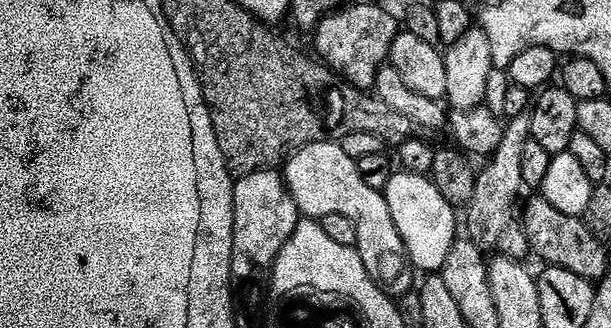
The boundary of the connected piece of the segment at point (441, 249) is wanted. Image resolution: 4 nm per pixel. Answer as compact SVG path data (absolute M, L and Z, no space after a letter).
M411 172L393 173L382 193L400 233L409 263L420 270L440 270L443 266L445 269L446 263L453 257L452 245L456 242L453 203L442 196L431 177Z

